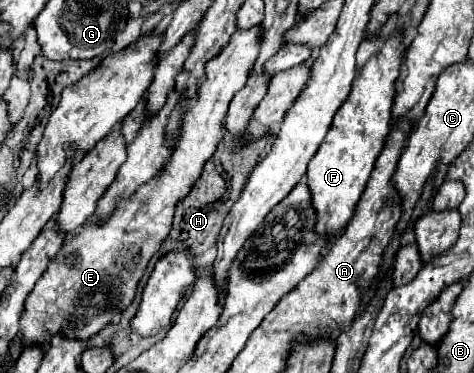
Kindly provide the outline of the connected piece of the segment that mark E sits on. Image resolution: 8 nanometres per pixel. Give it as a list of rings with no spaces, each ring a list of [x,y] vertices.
[[[261,25],[237,29],[231,41],[211,61],[207,61],[205,81],[199,85],[197,101],[191,105],[191,113],[187,113],[187,121],[181,131],[181,141],[163,173],[153,177],[147,185],[141,185],[129,201],[119,201],[119,209],[103,223],[103,227],[83,225],[73,233],[71,241],[67,237],[63,249],[57,253],[55,261],[25,301],[25,313],[19,321],[23,345],[47,345],[51,335],[57,331],[87,341],[109,325],[117,313],[123,313],[131,305],[149,259],[159,251],[159,245],[171,229],[175,201],[191,189],[191,181],[199,177],[205,161],[223,139],[223,117],[229,103],[235,93],[243,89],[261,51],[259,29]]]

